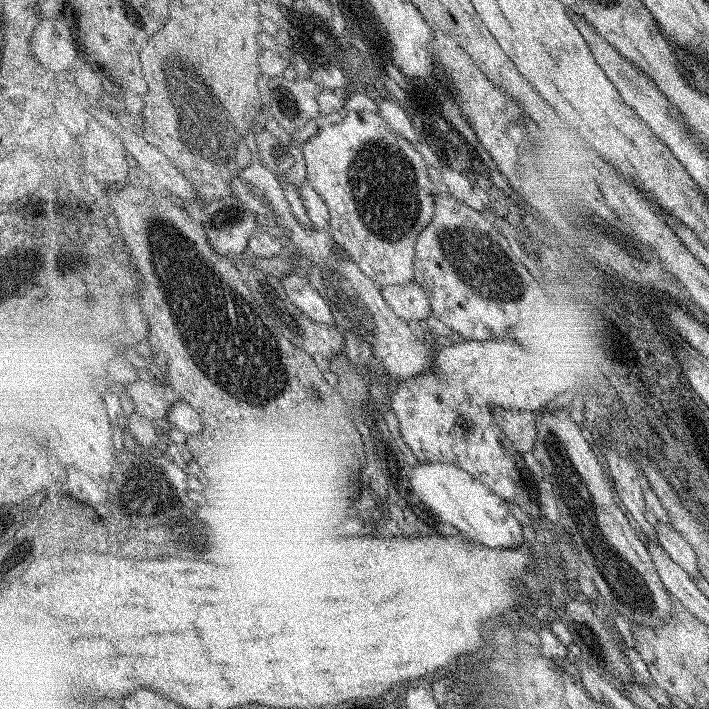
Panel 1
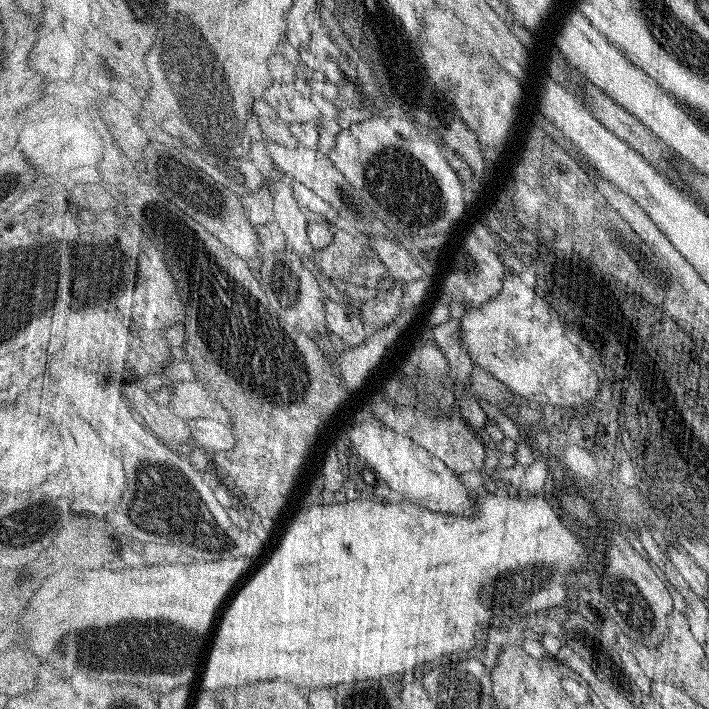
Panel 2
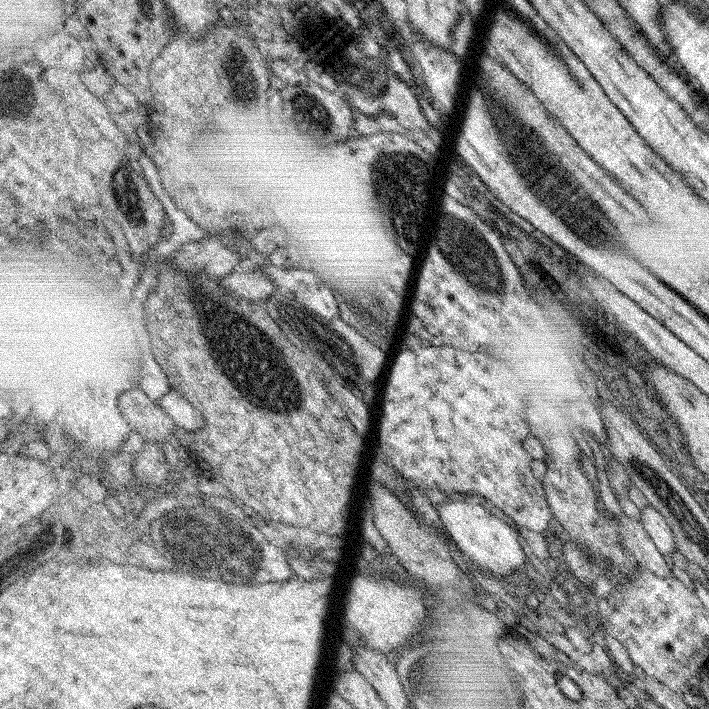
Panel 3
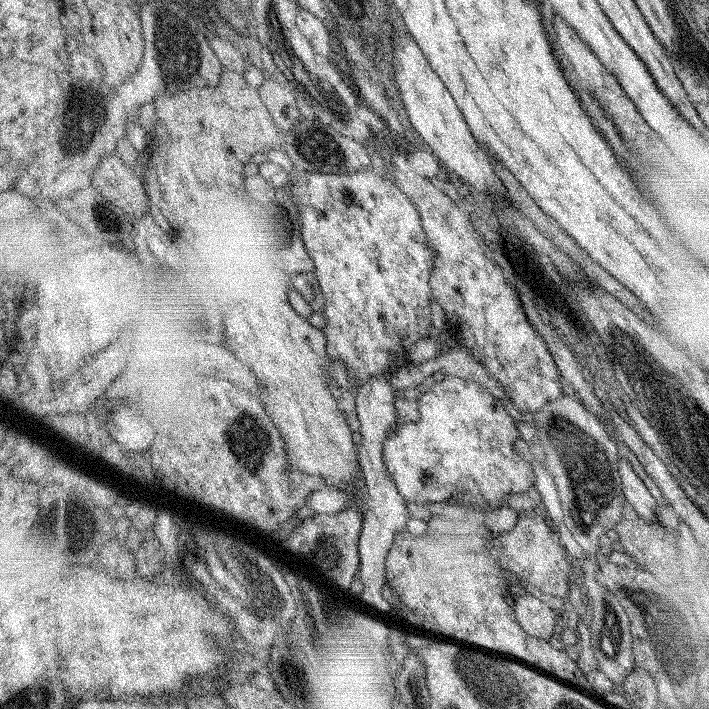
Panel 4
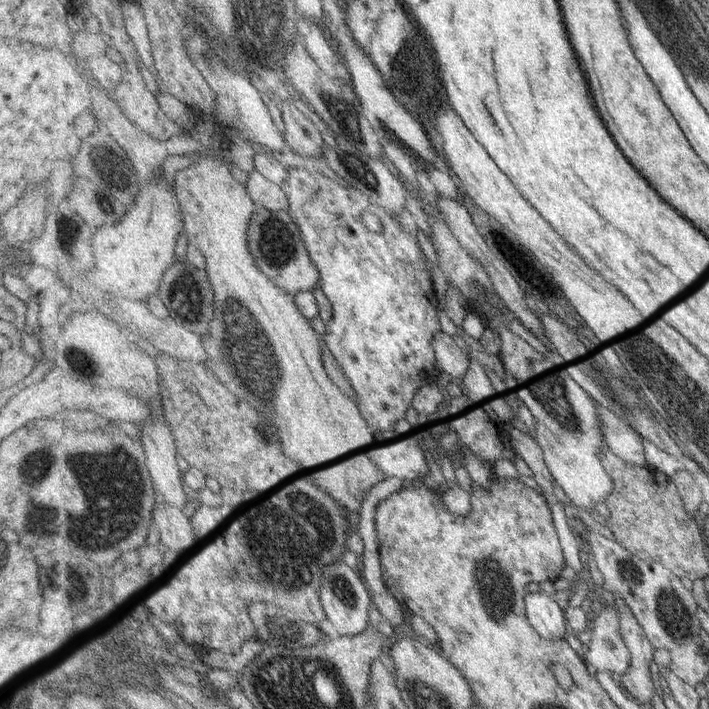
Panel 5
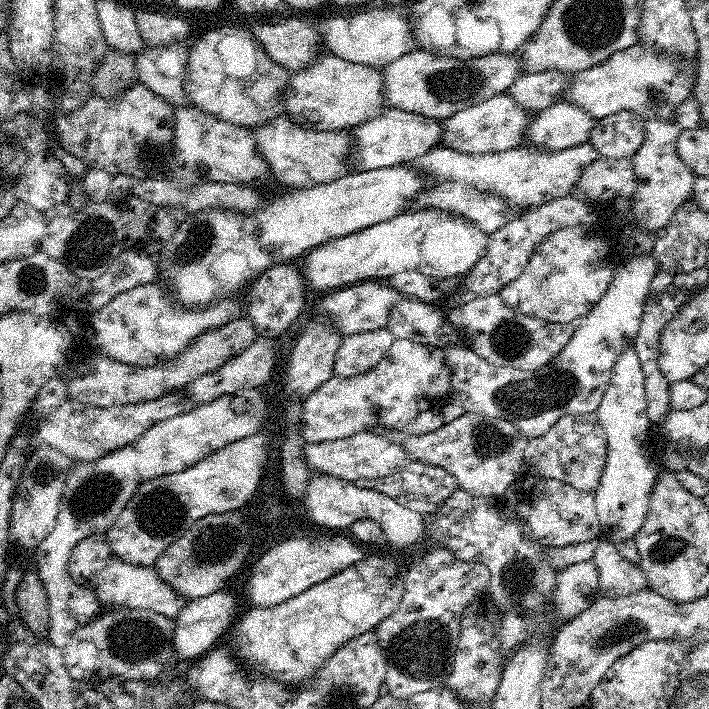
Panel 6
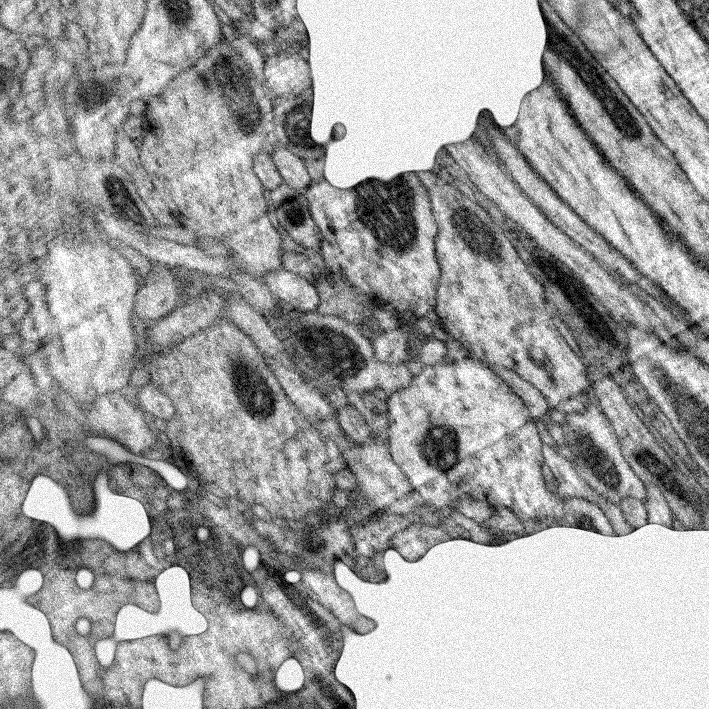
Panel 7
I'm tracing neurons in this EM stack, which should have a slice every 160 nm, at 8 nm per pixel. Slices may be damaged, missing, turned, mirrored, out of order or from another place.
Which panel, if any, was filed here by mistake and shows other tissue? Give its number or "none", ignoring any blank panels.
6

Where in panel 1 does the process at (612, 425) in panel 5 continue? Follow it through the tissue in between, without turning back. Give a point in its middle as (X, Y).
(674, 543)

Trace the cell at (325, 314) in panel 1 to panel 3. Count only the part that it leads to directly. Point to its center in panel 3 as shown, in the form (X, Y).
(318, 297)

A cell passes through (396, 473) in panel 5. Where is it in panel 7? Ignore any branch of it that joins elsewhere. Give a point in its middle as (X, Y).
(460, 432)

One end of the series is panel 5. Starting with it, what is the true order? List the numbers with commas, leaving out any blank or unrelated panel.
5, 4, 7, 3, 1, 2

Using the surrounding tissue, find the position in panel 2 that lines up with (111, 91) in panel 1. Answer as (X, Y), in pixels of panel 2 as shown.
(121, 96)

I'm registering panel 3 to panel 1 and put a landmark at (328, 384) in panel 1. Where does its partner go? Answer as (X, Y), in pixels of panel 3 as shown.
(350, 389)

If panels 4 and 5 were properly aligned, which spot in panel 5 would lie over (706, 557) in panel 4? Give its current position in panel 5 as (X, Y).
(708, 539)

